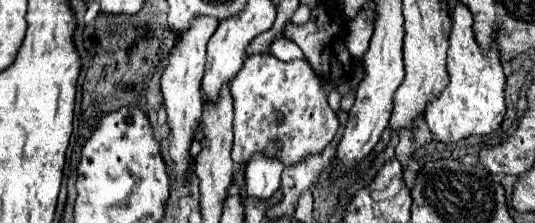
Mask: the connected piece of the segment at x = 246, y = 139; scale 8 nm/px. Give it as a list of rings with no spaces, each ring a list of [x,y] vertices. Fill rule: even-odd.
[[[268,52],[252,54],[230,82],[230,92],[234,98],[232,160],[236,164],[248,162],[256,152],[264,152],[266,156],[278,156],[290,166],[310,154],[322,152],[322,148],[336,136],[336,112],[328,106],[320,80],[306,60],[280,62]],[[274,110],[284,114],[282,124],[276,124]]]

